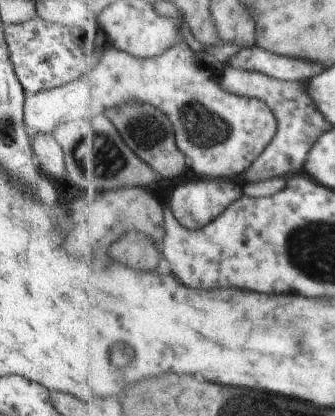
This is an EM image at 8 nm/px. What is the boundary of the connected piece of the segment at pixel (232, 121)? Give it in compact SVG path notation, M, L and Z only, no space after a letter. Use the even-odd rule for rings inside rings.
M180 40L173 47L153 57L137 57L131 52L121 51L106 44L104 58L97 63L97 67L86 69L77 79L86 82L86 86L96 86L96 94L86 94L82 100L74 102L70 94L70 83L60 85L35 94L27 94L22 100L23 123L28 138L36 137L38 133L45 136L60 124L59 120L44 118L44 112L61 112L68 120L78 120L84 116L104 114L108 109L123 107L134 103L148 103L159 108L171 120L174 127L178 148L187 158L188 168L192 168L198 176L212 179L228 179L244 174L250 166L260 158L264 148L270 147L271 142L279 132L279 120L271 106L262 99L250 98L229 91L223 84L222 72L200 66L194 58L194 51L186 42Z

